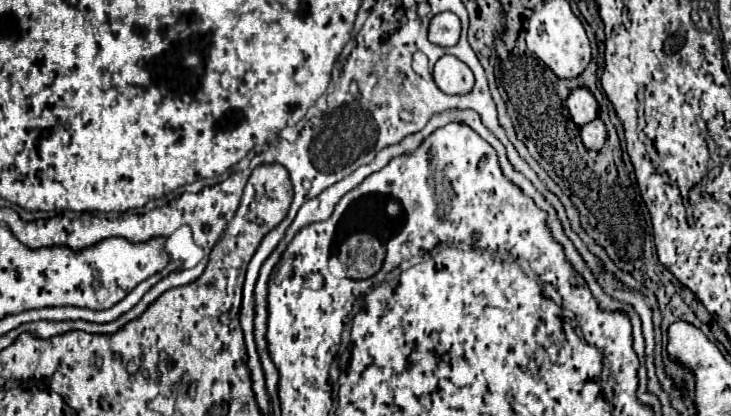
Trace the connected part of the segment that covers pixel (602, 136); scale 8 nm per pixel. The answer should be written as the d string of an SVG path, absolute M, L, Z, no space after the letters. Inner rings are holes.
M594 118L592 122L584 124L580 128L580 132L582 132L582 142L584 142L584 146L588 150L600 150L604 146L604 142L606 142L606 136L608 136L606 126L604 126L604 122L600 118Z

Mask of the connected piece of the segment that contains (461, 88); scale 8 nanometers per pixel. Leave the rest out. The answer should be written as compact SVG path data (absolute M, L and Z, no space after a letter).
M448 54L434 64L432 76L438 88L444 90L446 94L466 94L468 90L472 90L474 82L472 70L468 70L468 66L462 60Z

